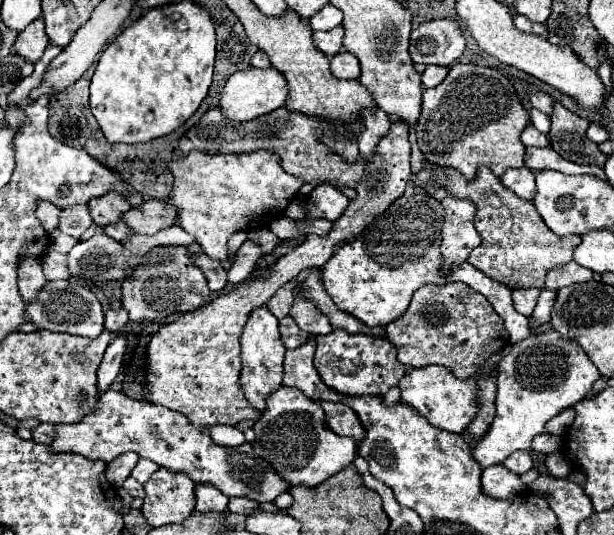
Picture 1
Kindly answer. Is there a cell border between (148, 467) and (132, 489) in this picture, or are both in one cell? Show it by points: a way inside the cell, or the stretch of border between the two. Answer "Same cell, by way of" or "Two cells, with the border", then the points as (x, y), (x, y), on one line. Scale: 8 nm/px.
Two cells, with the border (131, 476), (134, 477), (134, 479), (136, 479), (138, 483), (141, 483), (144, 486)

